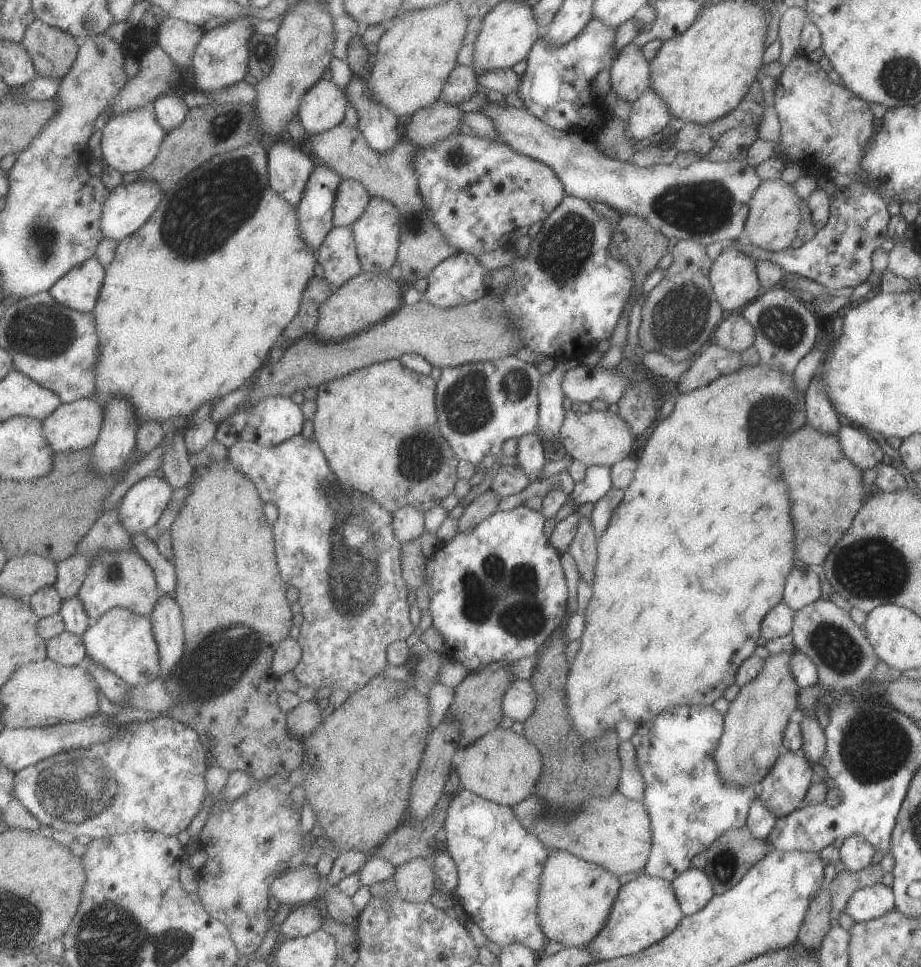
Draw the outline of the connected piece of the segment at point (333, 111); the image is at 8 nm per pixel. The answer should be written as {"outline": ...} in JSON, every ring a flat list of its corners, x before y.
{"outline":[[322,80,305,97,301,107,301,123,307,135,322,135,346,120,350,99,334,80]]}

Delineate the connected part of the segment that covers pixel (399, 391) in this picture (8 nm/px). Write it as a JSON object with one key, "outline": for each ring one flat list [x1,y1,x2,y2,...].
{"outline":[[395,359,355,371,349,376,326,382,318,388,319,399,317,402,319,403,319,410,314,421,317,431,316,440,325,450,331,468,337,473,342,484,375,499,385,510,394,514,406,506,416,506,426,514,428,511,442,506,444,500,450,494,455,494,456,484,458,484,458,464,460,464,461,460,454,451,453,446,450,445,448,438,442,433,439,424,438,384,439,381,434,376,415,372,411,367,405,366,400,359]]}

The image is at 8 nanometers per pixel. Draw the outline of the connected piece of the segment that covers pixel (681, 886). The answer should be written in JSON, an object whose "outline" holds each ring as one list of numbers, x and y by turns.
{"outline":[[697,869,686,870,671,884,684,915,700,912,715,896,709,877]]}

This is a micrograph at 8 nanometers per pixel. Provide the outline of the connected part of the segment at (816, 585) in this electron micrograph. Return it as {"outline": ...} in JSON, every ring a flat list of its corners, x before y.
{"outline":[[794,566,785,583,783,602,796,612,819,600,822,594,819,570]]}

